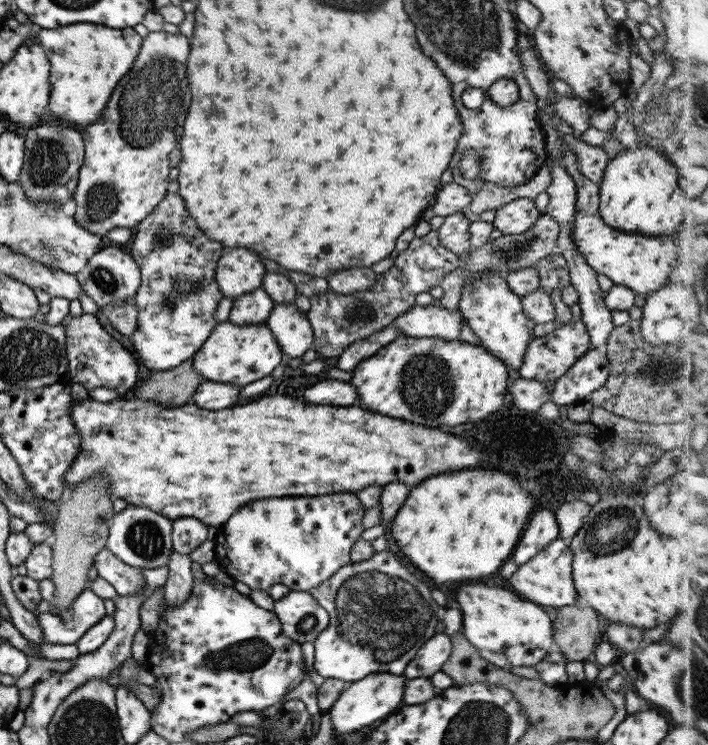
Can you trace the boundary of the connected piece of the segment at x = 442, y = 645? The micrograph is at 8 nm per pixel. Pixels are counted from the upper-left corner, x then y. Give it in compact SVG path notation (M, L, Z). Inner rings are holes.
M435 634L428 639L414 656L412 666L406 668L408 678L432 676L435 672L442 671L443 664L453 653L453 642L447 634Z

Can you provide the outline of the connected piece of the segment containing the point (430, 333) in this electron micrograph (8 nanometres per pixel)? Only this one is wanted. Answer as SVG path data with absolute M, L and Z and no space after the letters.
M415 305L394 320L392 325L401 330L401 335L416 338L456 340L464 332L463 317L459 311L450 312L442 305Z

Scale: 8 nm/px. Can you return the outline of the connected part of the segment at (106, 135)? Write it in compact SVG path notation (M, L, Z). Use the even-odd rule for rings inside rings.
M166 31L149 32L143 38L138 56L132 68L110 95L100 122L86 125L83 133L85 144L84 162L79 169L79 179L74 189L73 199L76 201L74 220L84 231L91 234L107 236L114 228L136 227L160 201L166 196L168 182L171 180L169 158L170 152L179 146L182 138L182 122L190 104L190 88L186 78L186 62L190 52L189 38Z

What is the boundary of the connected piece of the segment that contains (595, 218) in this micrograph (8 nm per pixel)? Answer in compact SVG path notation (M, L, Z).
M565 144L562 162L567 173L574 179L577 188L577 201L574 210L574 223L570 238L576 244L578 254L586 260L595 274L604 274L614 285L624 286L635 294L649 295L668 284L674 268L678 266L678 242L676 234L670 236L642 236L640 234L626 234L620 230L610 228L600 216L598 208L599 184L588 180L579 170L573 148Z

